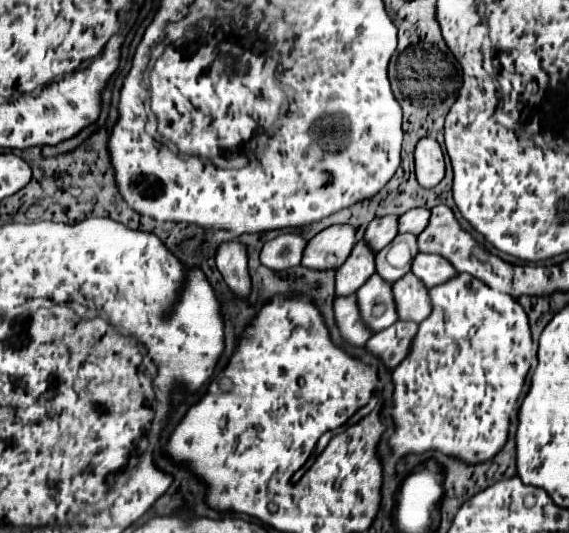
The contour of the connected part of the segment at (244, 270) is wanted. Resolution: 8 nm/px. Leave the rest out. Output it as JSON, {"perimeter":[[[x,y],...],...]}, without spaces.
{"perimeter":[[[230,240],[222,242],[216,250],[216,268],[220,270],[224,282],[238,296],[246,296],[250,292],[250,276],[248,276],[248,258],[246,246],[242,242]]]}

